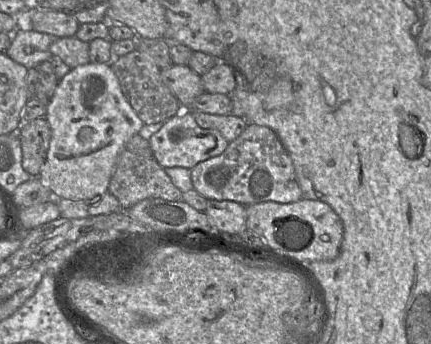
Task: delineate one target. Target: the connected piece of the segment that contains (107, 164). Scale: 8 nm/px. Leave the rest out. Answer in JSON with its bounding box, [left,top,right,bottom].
[38,63,144,200]

